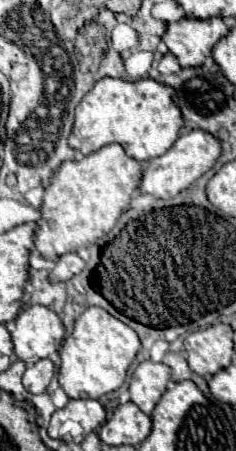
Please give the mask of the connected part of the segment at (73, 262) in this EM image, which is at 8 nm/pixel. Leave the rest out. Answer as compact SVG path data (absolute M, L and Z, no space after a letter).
M63 254L59 260L57 260L57 264L55 264L55 268L49 272L49 282L61 282L61 280L69 280L69 278L73 278L75 274L79 274L81 270L83 270L83 266L85 266L85 262L77 256L77 254Z

